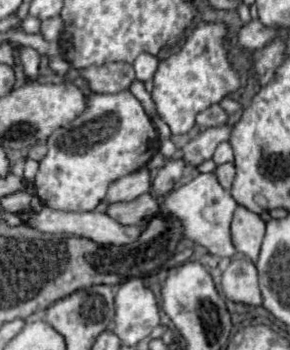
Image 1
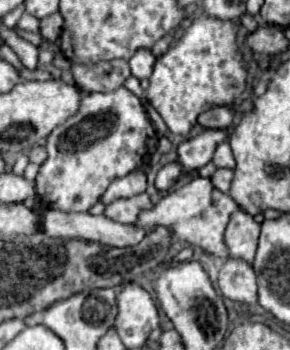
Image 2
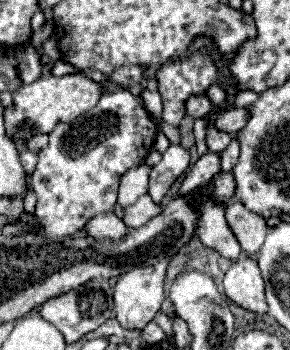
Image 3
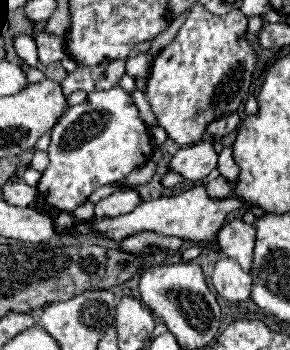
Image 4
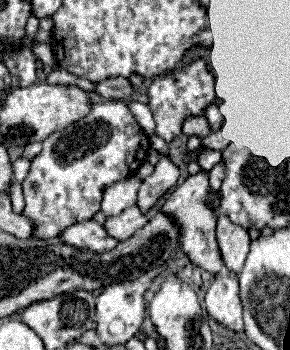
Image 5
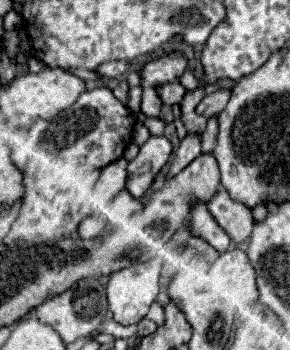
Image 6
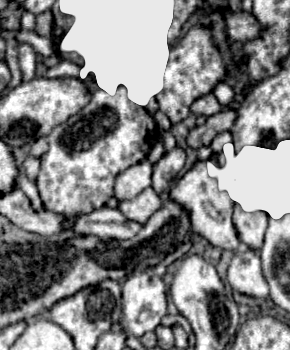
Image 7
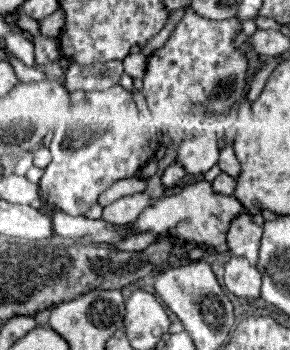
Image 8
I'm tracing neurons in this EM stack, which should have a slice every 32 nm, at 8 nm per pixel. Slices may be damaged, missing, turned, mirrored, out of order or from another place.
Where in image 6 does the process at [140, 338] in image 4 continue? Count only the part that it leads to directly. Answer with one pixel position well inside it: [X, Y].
[131, 294]

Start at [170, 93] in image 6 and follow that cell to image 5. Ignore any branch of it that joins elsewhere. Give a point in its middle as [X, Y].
[198, 127]

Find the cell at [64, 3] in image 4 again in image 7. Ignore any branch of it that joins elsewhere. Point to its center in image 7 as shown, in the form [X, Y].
[44, 23]

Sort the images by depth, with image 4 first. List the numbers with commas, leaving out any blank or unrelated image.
4, 8, 2, 1, 7, 5, 3, 6

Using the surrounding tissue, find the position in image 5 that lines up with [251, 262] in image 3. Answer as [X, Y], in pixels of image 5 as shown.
[234, 279]

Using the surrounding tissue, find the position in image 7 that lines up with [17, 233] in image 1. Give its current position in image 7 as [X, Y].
[20, 237]

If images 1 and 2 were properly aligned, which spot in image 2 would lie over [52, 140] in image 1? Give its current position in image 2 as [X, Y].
[52, 139]

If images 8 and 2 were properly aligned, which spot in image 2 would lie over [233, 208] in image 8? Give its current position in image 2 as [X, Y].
[229, 206]

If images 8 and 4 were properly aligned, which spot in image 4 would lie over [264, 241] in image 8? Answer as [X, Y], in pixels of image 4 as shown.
[258, 243]

